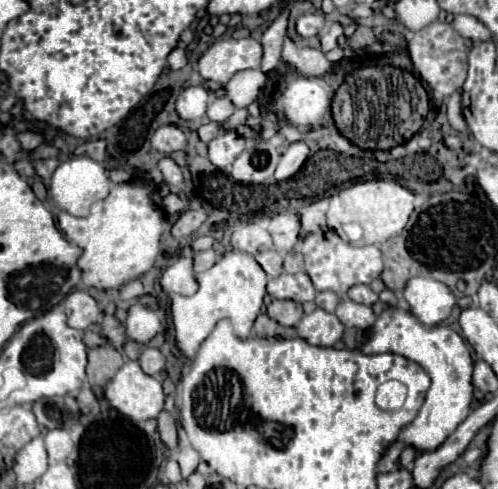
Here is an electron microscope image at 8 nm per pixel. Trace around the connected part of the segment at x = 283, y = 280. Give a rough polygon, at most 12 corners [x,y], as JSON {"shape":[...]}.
{"shape":[[306,272],[280,274],[268,282],[276,300],[308,302],[316,290]]}

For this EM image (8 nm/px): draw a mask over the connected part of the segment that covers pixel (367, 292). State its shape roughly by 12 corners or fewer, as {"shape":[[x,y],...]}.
{"shape":[[364,284],[348,290],[354,302],[372,306],[378,294]]}

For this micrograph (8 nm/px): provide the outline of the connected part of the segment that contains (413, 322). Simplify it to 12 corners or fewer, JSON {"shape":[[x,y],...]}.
{"shape":[[388,306],[360,346],[400,354],[432,380],[418,416],[376,464],[406,446],[434,452],[470,412],[474,362],[444,324]]}

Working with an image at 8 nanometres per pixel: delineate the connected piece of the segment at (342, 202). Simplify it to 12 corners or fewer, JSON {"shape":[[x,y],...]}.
{"shape":[[395,179],[330,198],[328,226],[348,244],[400,234],[414,194]]}

